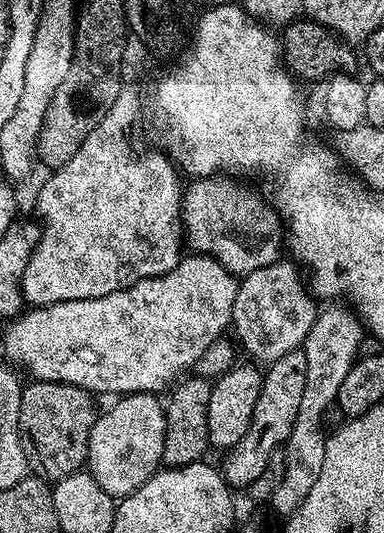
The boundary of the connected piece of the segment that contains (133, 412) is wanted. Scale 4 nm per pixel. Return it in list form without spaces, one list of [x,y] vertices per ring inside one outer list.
[[[139,391],[135,395],[124,395],[116,398],[115,403],[107,412],[100,414],[95,420],[93,429],[89,433],[89,449],[87,450],[86,470],[113,497],[132,495],[149,477],[160,470],[163,463],[163,450],[165,449],[166,413],[164,400],[158,394],[150,391]]]

